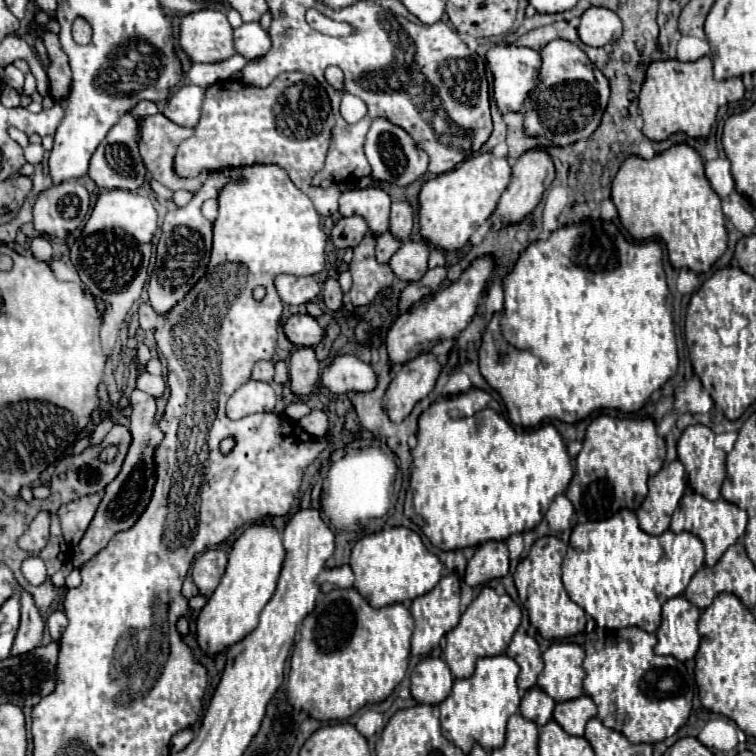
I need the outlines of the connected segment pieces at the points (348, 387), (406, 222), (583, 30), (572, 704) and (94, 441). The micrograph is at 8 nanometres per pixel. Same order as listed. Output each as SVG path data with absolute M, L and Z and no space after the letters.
M339 355L325 367L321 383L331 393L367 393L377 387L379 375L371 363L355 355Z
M395 201L391 207L391 233L397 235L397 239L409 239L413 229L415 209L409 201Z
M591 7L583 13L577 31L585 45L605 47L615 43L621 37L623 23L615 11L607 7Z
M581 695L573 701L557 703L553 711L553 719L563 727L563 731L575 737L583 737L587 721L593 719L595 715L597 715L597 707L593 699L589 699L587 695Z
M103 421L103 423L99 423L99 425L95 427L91 439L89 439L89 445L91 445L91 447L93 447L93 445L99 445L99 443L105 439L105 435L107 435L109 429L111 429L111 421Z

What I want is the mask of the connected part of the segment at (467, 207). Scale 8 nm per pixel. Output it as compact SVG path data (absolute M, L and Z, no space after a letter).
M481 153L479 157L463 161L453 171L429 179L419 191L421 235L443 251L455 251L463 247L475 233L475 229L491 217L499 203L499 197L509 185L509 179L509 159L495 157L493 153Z

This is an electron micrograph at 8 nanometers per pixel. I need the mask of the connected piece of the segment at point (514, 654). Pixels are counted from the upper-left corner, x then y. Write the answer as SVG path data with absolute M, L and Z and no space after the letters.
M515 633L511 645L507 647L507 655L511 659L517 661L517 665L521 667L521 673L517 677L517 685L519 691L525 693L529 689L533 689L537 685L537 677L543 669L543 659L541 659L541 651L539 645L533 637L529 637L527 633Z

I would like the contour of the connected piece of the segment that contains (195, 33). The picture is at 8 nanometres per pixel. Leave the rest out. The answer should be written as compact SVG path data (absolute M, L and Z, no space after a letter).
M201 9L185 15L179 41L191 61L215 63L235 55L233 27L221 11Z

